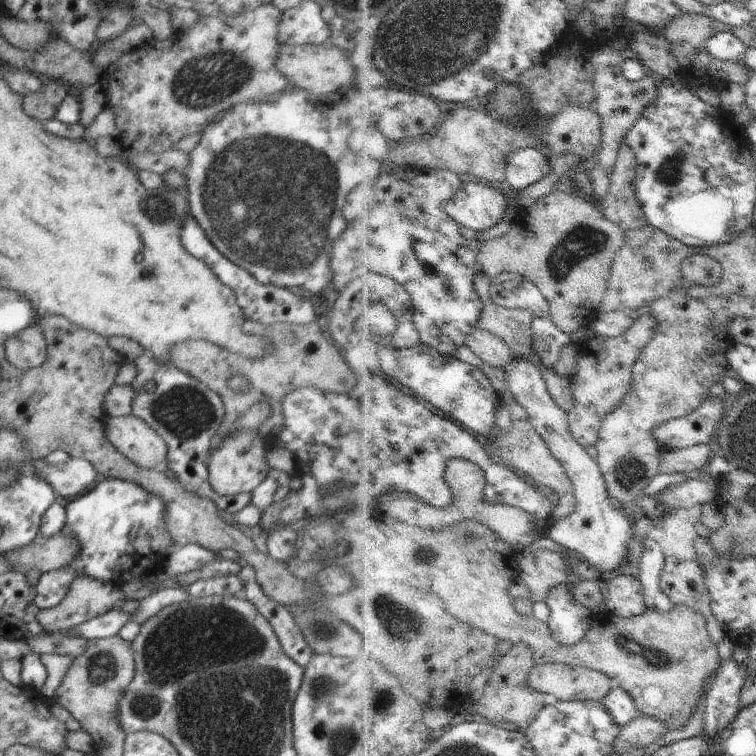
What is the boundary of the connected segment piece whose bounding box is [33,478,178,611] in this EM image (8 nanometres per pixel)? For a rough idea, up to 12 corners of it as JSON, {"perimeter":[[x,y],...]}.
{"perimeter":[[99,478],[65,506],[69,565],[42,573],[51,611],[81,575],[123,585],[178,549],[164,501]]}

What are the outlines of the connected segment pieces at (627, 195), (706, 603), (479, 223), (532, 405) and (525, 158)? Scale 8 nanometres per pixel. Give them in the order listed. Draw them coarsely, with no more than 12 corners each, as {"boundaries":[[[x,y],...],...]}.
{"boundaries":[[[626,142],[603,213],[628,232],[651,224],[638,200],[639,160]],[[669,556],[661,587],[675,604],[706,614],[719,647],[727,632],[716,616],[700,559]],[[467,179],[447,202],[461,225],[486,232],[508,212],[504,193]],[[530,358],[506,369],[512,392],[575,484],[576,512],[548,536],[589,569],[616,570],[633,524],[569,412]],[[512,153],[508,181],[517,192],[548,178],[551,156]]]}

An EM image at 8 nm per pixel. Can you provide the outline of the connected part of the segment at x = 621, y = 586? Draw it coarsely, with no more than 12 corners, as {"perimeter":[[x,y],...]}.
{"perimeter":[[640,578],[607,584],[609,613],[632,618],[648,608]]}

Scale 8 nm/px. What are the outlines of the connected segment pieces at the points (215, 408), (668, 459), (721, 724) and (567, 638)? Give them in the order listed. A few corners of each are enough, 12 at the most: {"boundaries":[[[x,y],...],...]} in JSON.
{"boundaries":[[[143,354],[132,414],[167,444],[183,492],[234,514],[250,492],[220,496],[209,451],[225,415],[199,378]],[[710,445],[663,451],[668,474],[700,470],[710,463]],[[730,658],[705,702],[704,734],[739,717],[748,669]],[[557,584],[546,600],[560,644],[579,645],[598,613],[578,600],[577,586]]]}

